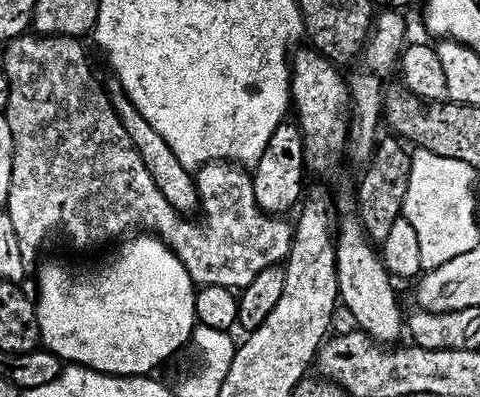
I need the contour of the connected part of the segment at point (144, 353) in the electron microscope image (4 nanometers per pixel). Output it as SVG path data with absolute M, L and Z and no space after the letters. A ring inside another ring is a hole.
M142 236L129 241L130 245L111 262L107 268L94 272L91 276L82 276L79 280L73 280L66 268L46 268L38 276L38 296L36 295L36 307L38 309L38 329L42 335L40 344L47 352L57 356L59 360L70 366L91 368L93 372L103 372L105 376L145 376L149 377L165 360L170 360L182 347L191 343L196 327L194 314L194 298L196 285L193 278L188 274L186 267L179 258L161 240L150 236Z

